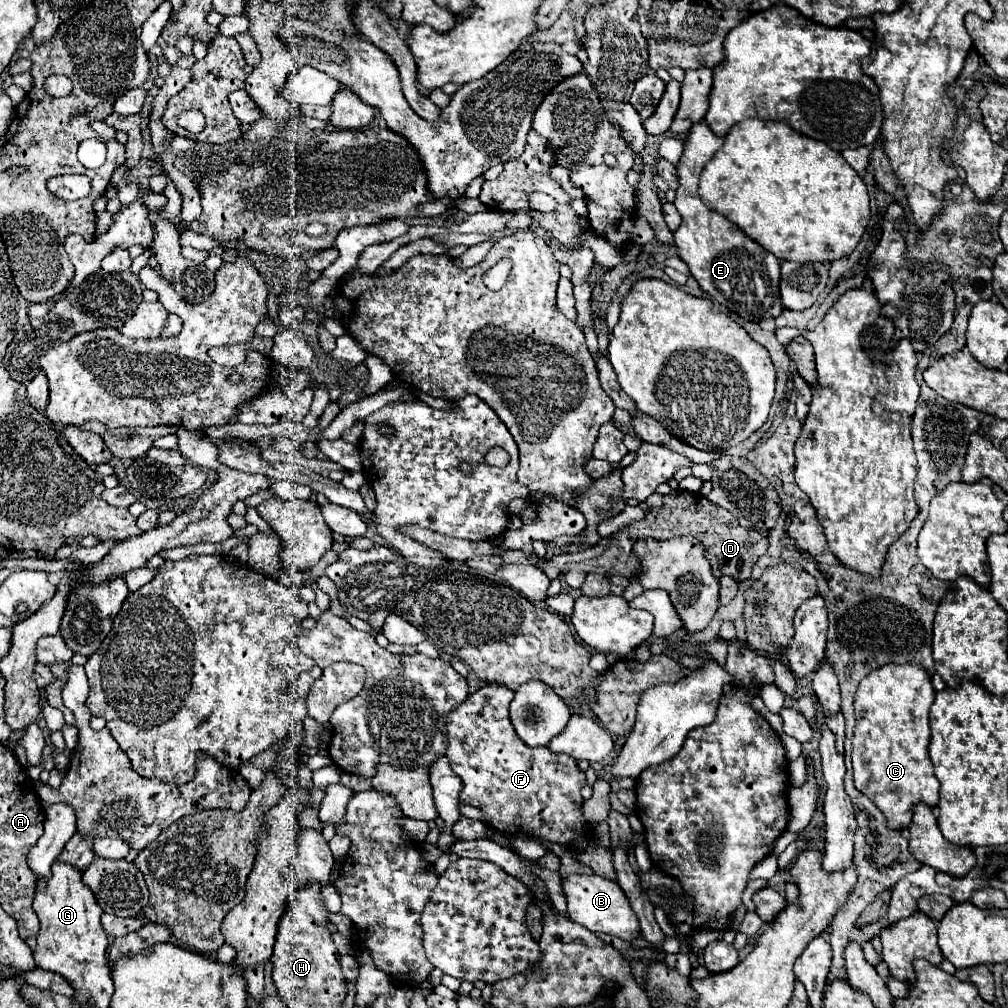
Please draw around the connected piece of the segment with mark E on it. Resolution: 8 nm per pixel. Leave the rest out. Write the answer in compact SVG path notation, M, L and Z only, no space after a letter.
M704 121L694 123L690 127L684 143L684 153L676 165L678 189L676 189L674 205L682 215L682 223L674 233L674 241L680 259L686 261L692 277L720 305L738 313L746 321L762 321L762 319L778 317L782 311L782 301L778 291L780 259L774 253L766 251L760 243L750 239L744 231L736 229L736 225L728 221L724 215L716 213L714 209L708 209L698 195L700 173L722 145L724 145L724 137L714 135Z

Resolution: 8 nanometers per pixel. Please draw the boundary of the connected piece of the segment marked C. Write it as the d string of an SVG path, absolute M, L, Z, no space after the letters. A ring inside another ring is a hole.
M888 663L864 677L856 691L856 731L852 749L854 785L882 809L888 825L894 829L910 825L912 807L916 803L926 803L930 807L938 805L940 783L928 755L928 713L934 695L936 691L928 671L914 663Z

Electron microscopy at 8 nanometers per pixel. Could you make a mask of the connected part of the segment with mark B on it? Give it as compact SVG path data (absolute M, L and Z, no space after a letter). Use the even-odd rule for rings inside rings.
M568 875L562 879L562 891L568 903L568 915L572 921L588 927L592 933L608 933L618 935L626 941L632 941L638 937L638 917L632 911L624 891L616 881L608 881L600 875Z

